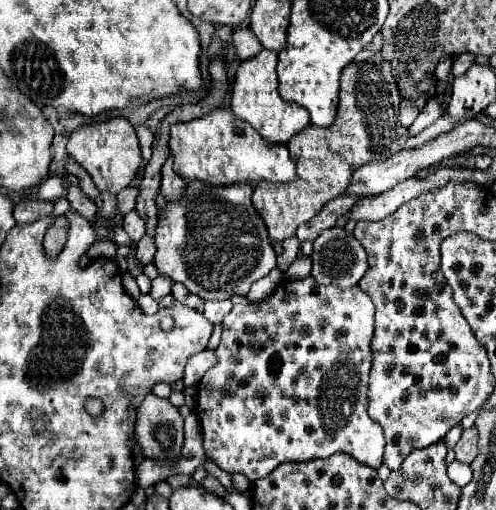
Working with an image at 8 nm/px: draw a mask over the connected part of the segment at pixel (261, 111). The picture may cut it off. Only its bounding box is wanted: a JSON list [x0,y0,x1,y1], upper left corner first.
[230,49,310,143]

